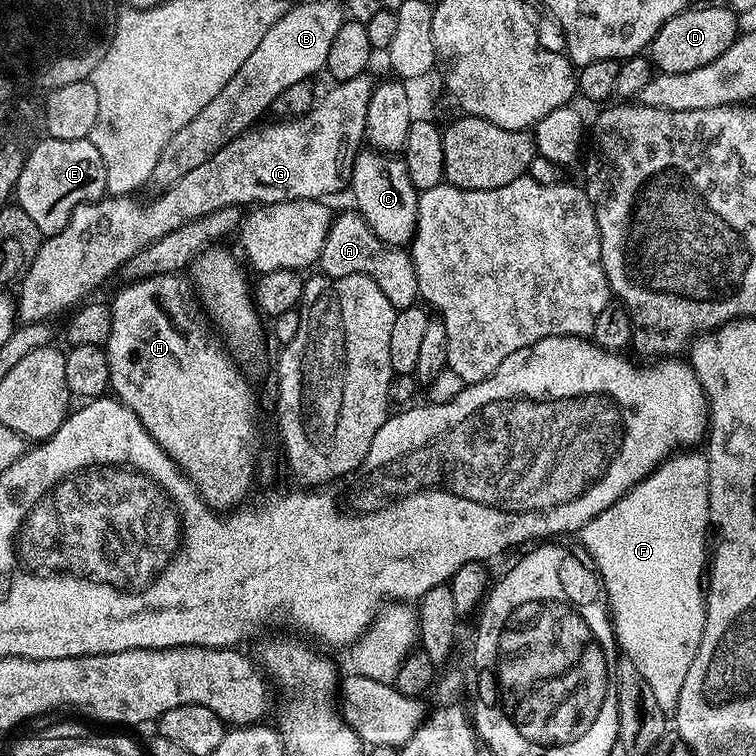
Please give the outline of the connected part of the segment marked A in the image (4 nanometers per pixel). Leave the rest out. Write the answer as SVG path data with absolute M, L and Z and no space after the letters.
M349 210L333 219L330 230L326 234L326 242L320 251L320 259L318 268L323 275L326 276L345 276L346 274L362 274L369 276L374 282L378 282L378 287L382 289L382 294L386 294L386 298L390 298L390 302L396 309L411 308L417 303L420 291L418 290L418 278L414 274L414 262L411 255L403 247L395 244L387 244L378 238L378 234L374 234L374 230L370 230L370 226L366 222L366 218L362 218L359 212Z

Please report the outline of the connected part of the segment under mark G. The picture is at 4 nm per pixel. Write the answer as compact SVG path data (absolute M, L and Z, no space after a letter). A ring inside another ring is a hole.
M365 74L333 83L333 88L325 94L324 101L321 104L319 101L305 116L280 118L274 122L277 124L268 124L265 128L253 127L243 136L234 138L229 144L222 146L218 154L202 162L202 166L190 170L190 174L182 174L178 182L156 194L160 196L154 197L148 205L136 200L135 195L105 195L99 200L78 206L78 210L74 210L64 229L41 243L34 262L19 281L20 296L15 297L17 317L25 324L43 324L55 321L55 316L63 317L85 298L91 297L88 295L103 280L110 279L115 272L117 275L123 269L124 263L134 258L134 254L138 254L138 250L158 242L158 238L170 234L170 230L178 230L180 224L196 220L199 216L208 216L226 206L263 206L291 200L324 200L343 188L345 191L352 179L352 164L366 140L364 127L370 106L370 94L374 87L374 80L370 77L371 75Z

